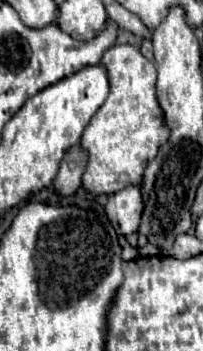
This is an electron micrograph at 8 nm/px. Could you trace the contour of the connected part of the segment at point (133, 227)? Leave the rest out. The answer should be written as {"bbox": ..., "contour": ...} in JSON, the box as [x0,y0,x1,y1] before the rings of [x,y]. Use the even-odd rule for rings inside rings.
{"bbox":[105,186,141,236],"contour":[[[127,186],[121,192],[109,196],[105,204],[105,214],[117,234],[129,236],[137,232],[141,220],[141,190],[139,186]]]}

